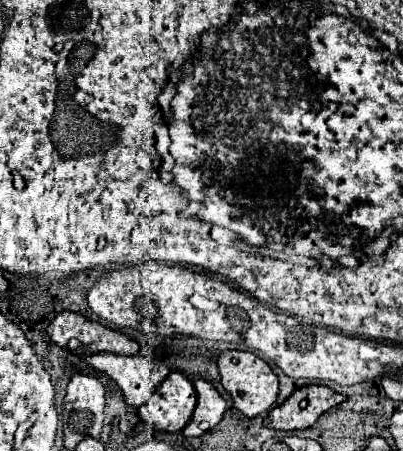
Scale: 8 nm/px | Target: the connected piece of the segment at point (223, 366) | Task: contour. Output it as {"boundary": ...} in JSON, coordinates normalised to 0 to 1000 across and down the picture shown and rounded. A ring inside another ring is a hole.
{"boundary":[[[556,778],[541,792],[541,823],[546,823],[546,849],[571,871],[581,902],[605,916],[610,925],[635,925],[655,911],[665,911],[690,880],[690,836],[670,818],[660,800],[650,800],[640,787],[620,778]]]}

